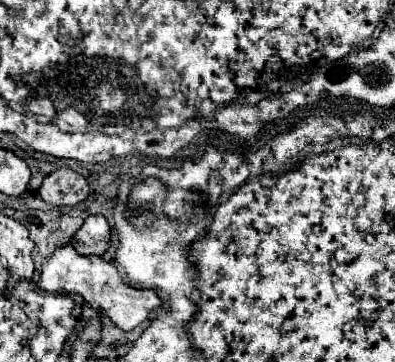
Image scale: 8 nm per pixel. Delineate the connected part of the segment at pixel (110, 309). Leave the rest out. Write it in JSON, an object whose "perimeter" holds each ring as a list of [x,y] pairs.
{"perimeter":[[[72,244],[58,248],[52,256],[42,262],[42,274],[38,286],[46,292],[74,292],[80,294],[88,306],[108,316],[112,324],[124,330],[136,328],[148,318],[148,314],[160,306],[160,298],[154,290],[136,290],[120,278],[116,266],[100,256],[78,256]]]}

